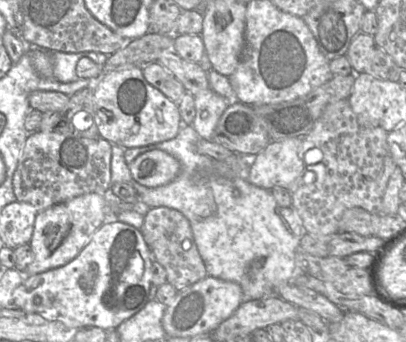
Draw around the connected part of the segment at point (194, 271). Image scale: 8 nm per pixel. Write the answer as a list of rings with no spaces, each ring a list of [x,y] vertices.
[[[160,206],[151,207],[144,215],[144,223],[140,229],[148,245],[153,260],[157,260],[167,272],[167,282],[179,292],[208,276],[205,263],[198,251],[189,220],[178,210]]]

